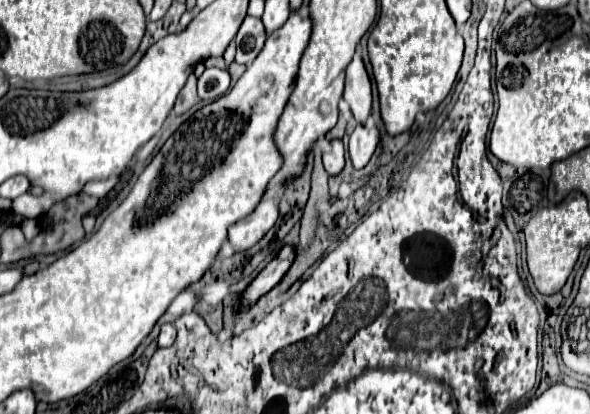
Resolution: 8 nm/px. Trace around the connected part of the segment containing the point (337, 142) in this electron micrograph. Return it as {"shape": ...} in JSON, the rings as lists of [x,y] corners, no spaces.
{"shape":[[[332,139],[330,145],[332,145],[330,151],[322,153],[322,161],[324,161],[326,171],[330,175],[336,175],[344,167],[344,147],[342,147],[342,139]]]}

